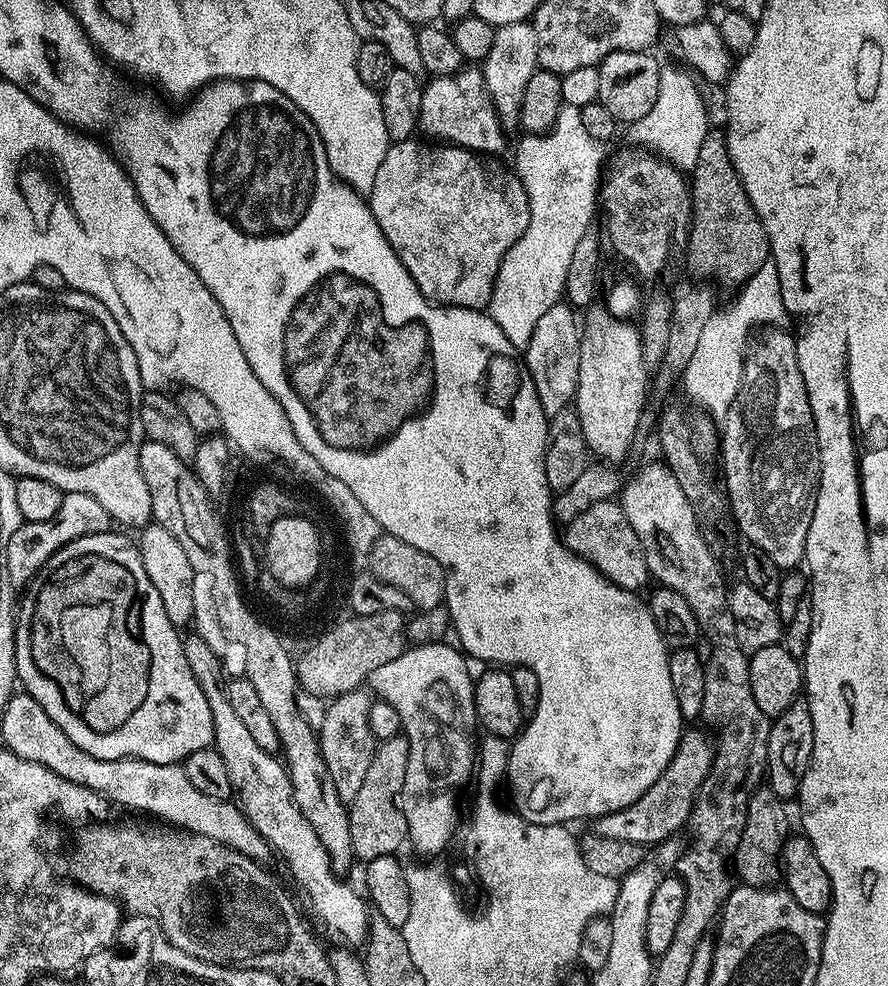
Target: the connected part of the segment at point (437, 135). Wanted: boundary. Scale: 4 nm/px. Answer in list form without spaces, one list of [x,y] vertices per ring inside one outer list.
[[[464,66],[452,76],[438,76],[423,85],[419,131],[436,142],[456,144],[477,154],[500,154],[504,148],[505,125],[496,112],[494,102],[484,85],[484,73],[479,67]]]

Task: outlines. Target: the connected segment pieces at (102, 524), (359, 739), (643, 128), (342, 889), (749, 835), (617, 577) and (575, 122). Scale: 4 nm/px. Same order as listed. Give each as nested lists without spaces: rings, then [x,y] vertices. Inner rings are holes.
[[[65,492],[62,506],[58,506],[58,514],[54,514],[54,518],[46,518],[46,522],[25,522],[3,541],[4,568],[8,571],[7,583],[16,590],[27,588],[28,583],[40,573],[42,566],[59,548],[64,548],[83,536],[109,531],[109,528],[110,518],[95,498],[81,492]]]
[[[358,687],[335,697],[325,707],[322,726],[318,729],[320,753],[326,762],[326,770],[330,770],[334,790],[338,790],[338,798],[346,806],[352,804],[354,798],[358,798],[358,790],[362,790],[362,782],[370,771],[370,762],[374,758],[378,743],[370,726],[370,710],[374,696],[364,691],[363,687]]]
[[[661,67],[658,99],[654,101],[654,107],[651,108],[650,114],[646,114],[646,118],[631,125],[630,132],[633,145],[659,156],[662,160],[667,160],[678,169],[688,170],[694,163],[698,149],[702,147],[702,138],[706,138],[710,131],[710,124],[708,112],[704,109],[704,100],[696,89],[697,81],[683,67],[680,68]]]
[[[185,635],[182,643],[186,654],[186,662],[190,662],[190,670],[198,682],[198,686],[202,686],[202,694],[206,694],[206,702],[210,702],[210,716],[214,718],[214,747],[218,754],[222,754],[222,762],[226,762],[226,771],[230,773],[235,803],[240,811],[244,813],[244,817],[254,826],[254,830],[258,830],[258,834],[262,834],[262,838],[268,843],[269,849],[275,855],[276,852],[280,855],[280,860],[284,863],[284,868],[288,871],[288,876],[292,879],[293,886],[300,891],[300,896],[304,899],[304,904],[308,907],[309,914],[316,919],[317,926],[330,939],[337,940],[340,943],[337,945],[352,948],[359,945],[361,947],[368,939],[369,907],[361,893],[359,895],[350,885],[343,884],[340,881],[343,879],[332,868],[330,858],[326,854],[326,846],[322,846],[318,834],[314,834],[314,826],[310,826],[310,822],[306,822],[306,818],[302,818],[302,810],[298,810],[298,806],[294,802],[292,783],[288,777],[288,769],[283,759],[279,755],[262,750],[262,746],[258,746],[258,741],[251,736],[248,727],[239,720],[238,713],[232,709],[230,698],[226,698],[225,681],[220,680],[220,672],[222,676],[220,658],[214,654],[214,650],[205,642],[203,635]]]
[[[761,786],[753,792],[746,806],[746,824],[742,826],[742,838],[736,847],[734,872],[740,875],[740,884],[749,884],[755,888],[775,885],[781,879],[780,850],[790,835],[788,812],[785,801],[775,796],[772,789]]]
[[[611,499],[600,500],[590,506],[590,510],[582,510],[582,514],[578,514],[578,518],[571,520],[563,529],[562,539],[573,554],[588,561],[596,571],[619,588],[640,590],[644,583],[649,583],[648,567],[640,539],[624,517],[619,503]]]
[[[563,104],[556,125],[543,136],[521,135],[514,171],[530,202],[530,226],[510,246],[496,275],[487,313],[517,350],[523,350],[538,326],[538,318],[564,296],[566,273],[582,234],[593,227],[592,211],[598,208],[602,173],[606,168],[605,145],[590,138],[582,127],[579,108]]]

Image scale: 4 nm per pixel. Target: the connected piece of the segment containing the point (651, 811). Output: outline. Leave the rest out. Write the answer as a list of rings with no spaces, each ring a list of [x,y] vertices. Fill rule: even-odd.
[[[685,731],[680,737],[680,745],[676,747],[674,758],[666,766],[666,770],[662,770],[654,786],[650,786],[650,790],[646,790],[646,794],[642,794],[638,802],[617,812],[597,816],[594,832],[603,838],[645,846],[659,846],[665,840],[673,839],[677,835],[676,831],[691,821],[692,810],[696,806],[696,794],[712,769],[716,746],[709,733],[704,732]]]

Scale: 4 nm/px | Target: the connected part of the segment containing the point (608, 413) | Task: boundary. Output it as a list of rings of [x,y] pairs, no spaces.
[[[607,310],[596,311],[589,311],[588,321],[582,324],[574,407],[589,453],[597,461],[620,466],[632,448],[632,439],[644,416],[650,372],[642,358],[639,327],[627,319],[611,316]]]

